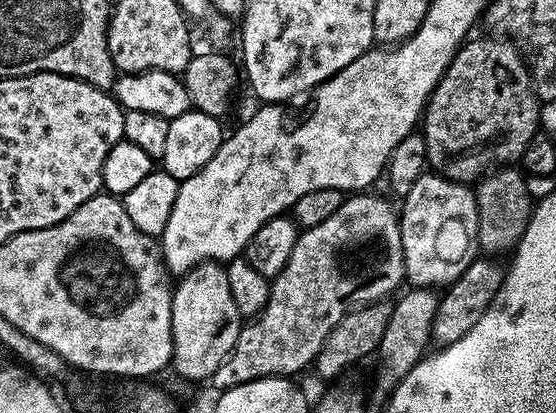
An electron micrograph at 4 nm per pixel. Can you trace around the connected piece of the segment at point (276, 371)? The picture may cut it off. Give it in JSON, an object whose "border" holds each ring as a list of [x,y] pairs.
{"border":[[[372,194],[349,195],[344,204],[326,218],[326,222],[318,222],[318,226],[305,228],[297,235],[290,262],[286,262],[284,269],[271,281],[268,305],[259,316],[241,327],[234,350],[224,359],[222,366],[214,370],[210,384],[216,387],[217,393],[267,376],[295,377],[295,372],[315,361],[318,350],[322,350],[334,326],[338,326],[348,312],[383,301],[400,283],[405,283],[404,247],[397,209],[392,209],[391,199],[368,195]]]}

